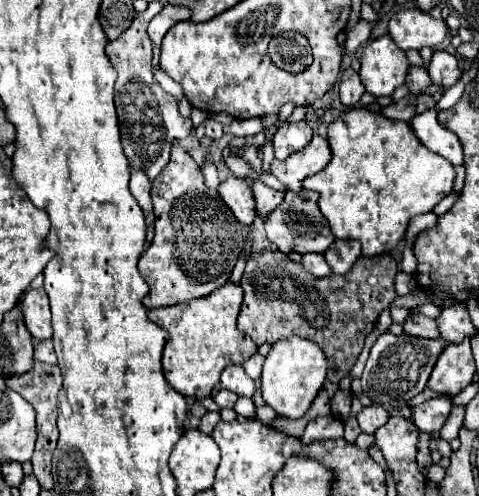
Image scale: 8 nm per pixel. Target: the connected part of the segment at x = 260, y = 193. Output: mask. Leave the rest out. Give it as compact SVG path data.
M256 181L252 185L252 191L254 191L254 197L256 197L258 215L264 217L264 219L268 217L268 211L276 209L282 203L282 199L284 199L284 193L282 191L276 191L276 189L264 185L262 181Z

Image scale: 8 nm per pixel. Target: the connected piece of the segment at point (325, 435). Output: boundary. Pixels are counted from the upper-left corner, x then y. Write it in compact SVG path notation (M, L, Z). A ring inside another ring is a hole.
M326 415L326 417L312 419L306 425L300 441L304 441L304 445L310 445L314 441L326 441L326 439L338 439L338 437L344 437L344 421L334 415Z

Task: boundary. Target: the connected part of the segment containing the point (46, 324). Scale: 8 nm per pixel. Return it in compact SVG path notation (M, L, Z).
M28 289L22 297L22 313L24 323L34 337L34 341L44 341L52 337L52 323L50 323L50 301L44 289Z

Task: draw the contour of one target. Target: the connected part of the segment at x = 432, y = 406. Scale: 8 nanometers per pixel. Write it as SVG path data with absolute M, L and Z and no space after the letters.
M436 397L430 399L418 407L412 409L412 421L418 427L418 431L426 431L426 433L438 433L442 429L442 425L448 419L452 405L448 397Z

